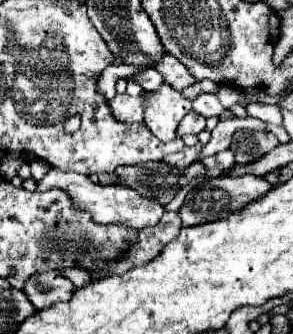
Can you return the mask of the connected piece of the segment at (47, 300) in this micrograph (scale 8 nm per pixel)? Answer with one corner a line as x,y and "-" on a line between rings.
47,271
29,277
23,291
37,309
47,309
59,301
69,301
75,287
67,277
59,275
57,271

